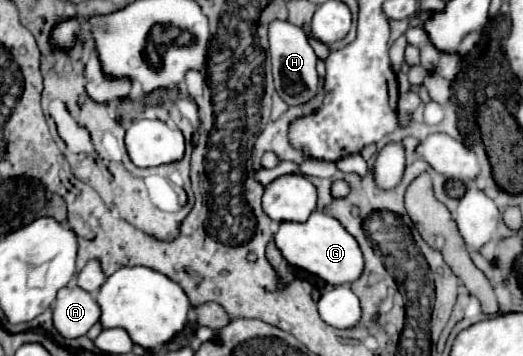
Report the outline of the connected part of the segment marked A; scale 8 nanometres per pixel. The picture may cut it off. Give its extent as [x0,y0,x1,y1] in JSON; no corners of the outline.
[53,285,101,339]

